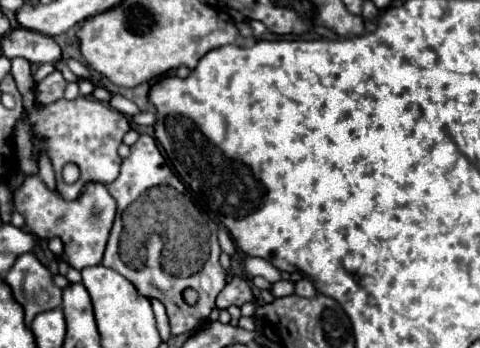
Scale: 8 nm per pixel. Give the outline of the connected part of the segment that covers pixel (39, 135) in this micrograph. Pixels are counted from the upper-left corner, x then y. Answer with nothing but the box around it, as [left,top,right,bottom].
[31,97,131,201]

